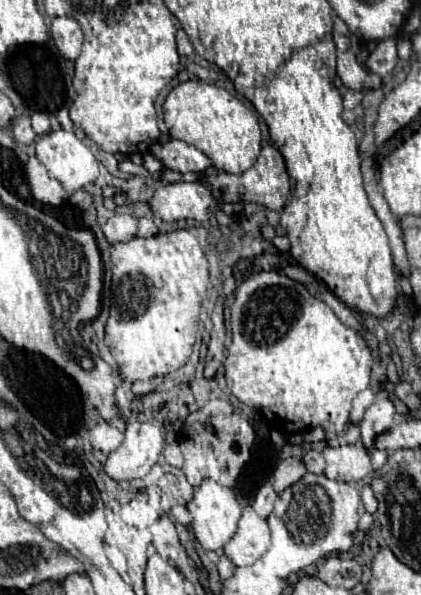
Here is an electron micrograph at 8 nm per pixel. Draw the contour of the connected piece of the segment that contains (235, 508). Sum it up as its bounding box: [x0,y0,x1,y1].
[187,480,241,550]

